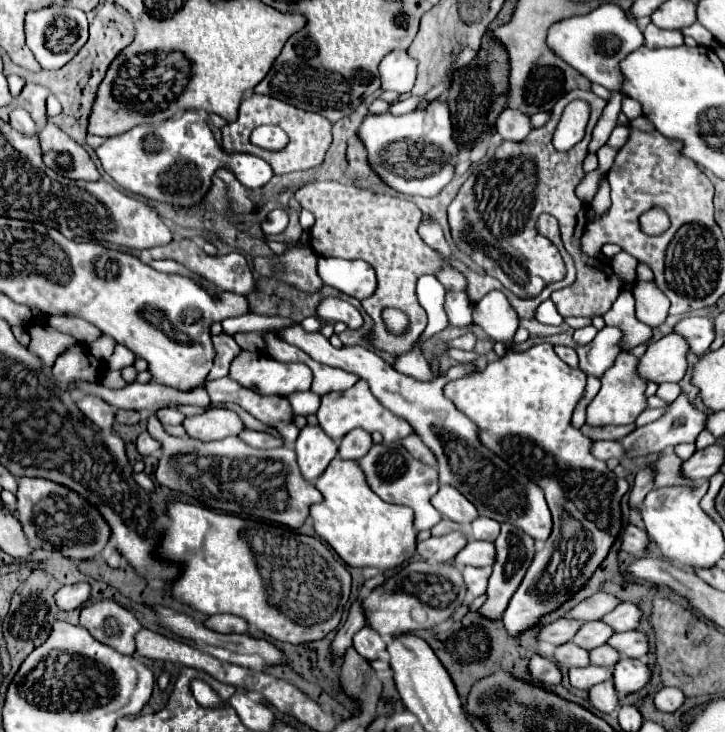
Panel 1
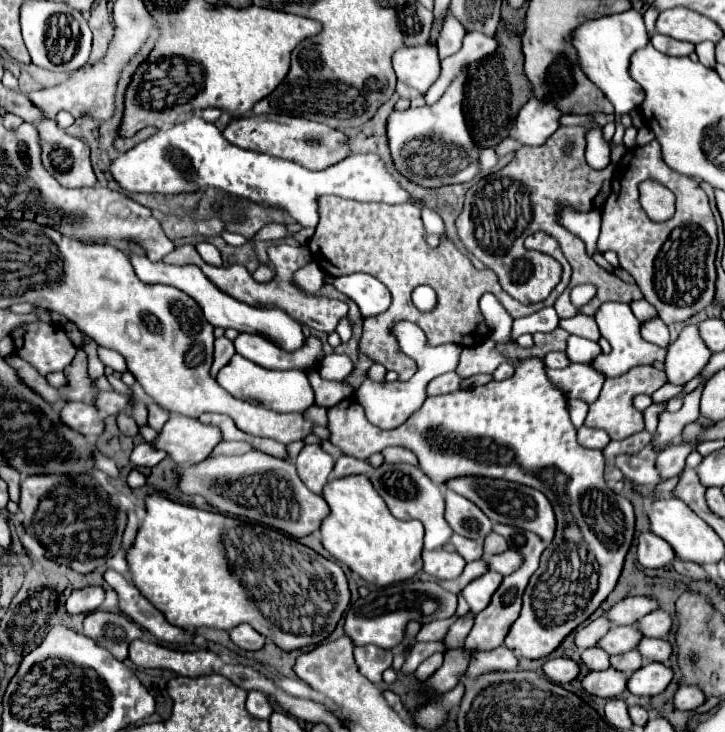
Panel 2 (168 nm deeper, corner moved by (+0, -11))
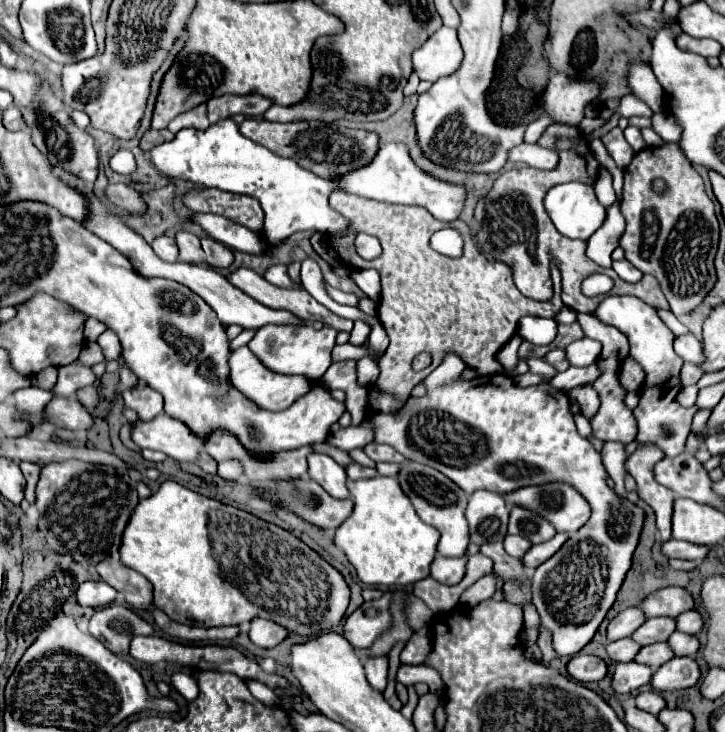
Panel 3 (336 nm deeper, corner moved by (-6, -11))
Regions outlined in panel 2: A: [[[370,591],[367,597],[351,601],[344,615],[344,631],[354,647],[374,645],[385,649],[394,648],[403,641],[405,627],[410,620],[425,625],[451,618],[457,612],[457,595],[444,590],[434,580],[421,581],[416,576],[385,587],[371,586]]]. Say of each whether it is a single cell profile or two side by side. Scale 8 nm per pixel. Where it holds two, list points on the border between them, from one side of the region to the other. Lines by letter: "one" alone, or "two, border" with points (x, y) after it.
A: one

